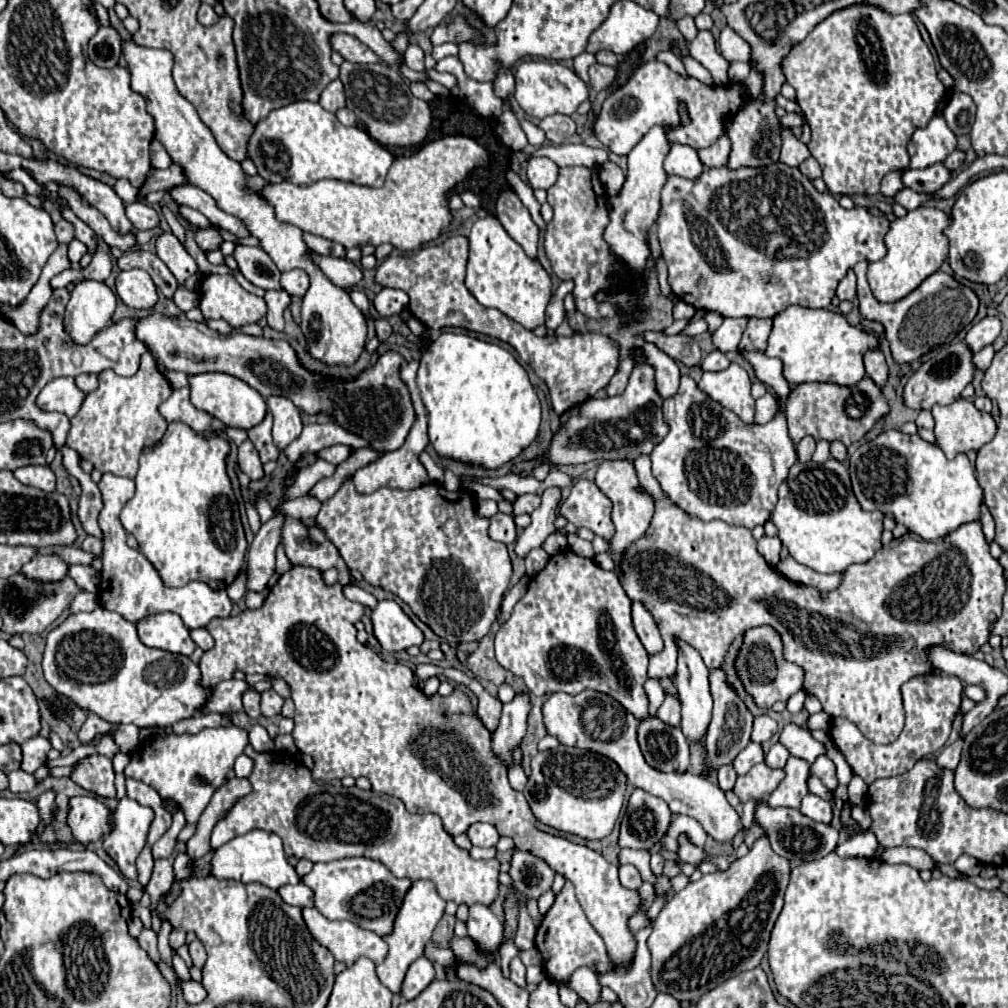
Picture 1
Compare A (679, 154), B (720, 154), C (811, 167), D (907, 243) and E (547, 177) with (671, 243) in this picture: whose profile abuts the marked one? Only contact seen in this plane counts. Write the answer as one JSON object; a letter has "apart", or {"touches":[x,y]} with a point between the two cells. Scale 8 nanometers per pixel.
{"A":{"touches":[686,177]},"B":{"touches":[715,167]},"C":{"touches":[804,175]},"D":{"touches":[885,246]},"E":"apart"}

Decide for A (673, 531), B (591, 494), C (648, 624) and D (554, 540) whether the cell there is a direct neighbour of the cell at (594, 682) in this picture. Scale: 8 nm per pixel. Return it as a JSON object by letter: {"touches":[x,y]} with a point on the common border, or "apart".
{"A":{"touches":[625,594]},"B":"apart","C":{"touches":[636,633]},"D":{"touches":[559,552]}}

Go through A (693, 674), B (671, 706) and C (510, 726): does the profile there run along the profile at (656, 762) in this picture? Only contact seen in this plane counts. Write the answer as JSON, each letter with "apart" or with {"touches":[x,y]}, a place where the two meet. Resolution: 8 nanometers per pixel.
{"A":{"touches":[683,734]},"B":{"touches":[665,722]},"C":"apart"}

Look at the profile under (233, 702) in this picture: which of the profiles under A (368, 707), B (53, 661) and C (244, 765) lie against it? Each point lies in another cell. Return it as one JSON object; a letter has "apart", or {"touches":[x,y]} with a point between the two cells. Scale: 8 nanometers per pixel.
{"A":{"touches":[222,681]},"B":{"touches":[208,699]},"C":"apart"}

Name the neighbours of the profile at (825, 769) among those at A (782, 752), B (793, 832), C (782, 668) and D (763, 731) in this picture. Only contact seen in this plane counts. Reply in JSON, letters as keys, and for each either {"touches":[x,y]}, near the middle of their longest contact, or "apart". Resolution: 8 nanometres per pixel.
{"A":"apart","B":"apart","C":"apart","D":"apart"}

